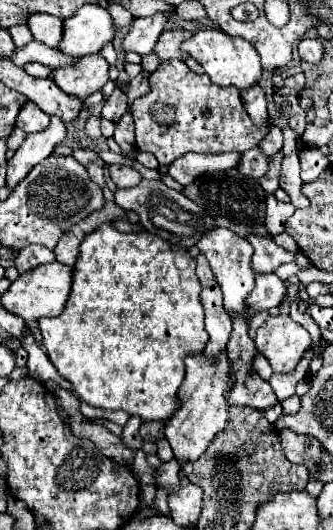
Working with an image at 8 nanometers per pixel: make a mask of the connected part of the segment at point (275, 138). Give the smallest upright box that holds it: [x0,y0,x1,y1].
[259,126,283,158]

